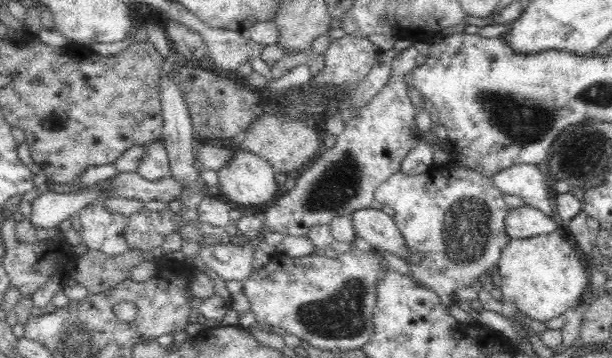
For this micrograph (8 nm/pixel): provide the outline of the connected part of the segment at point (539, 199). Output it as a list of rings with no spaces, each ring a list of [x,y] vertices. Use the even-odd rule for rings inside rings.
[[[523,163],[509,165],[495,173],[490,179],[504,194],[520,196],[527,205],[557,220],[549,202],[552,194],[549,194],[545,176],[539,170],[539,166]]]

